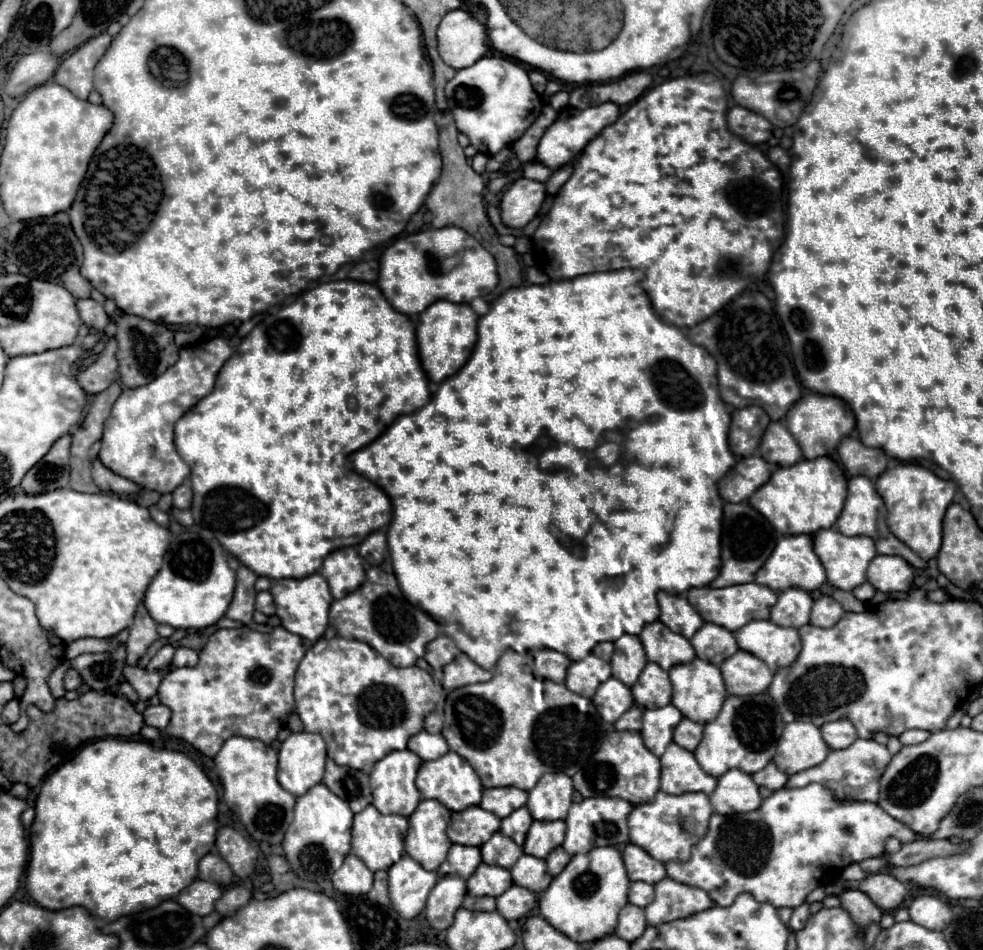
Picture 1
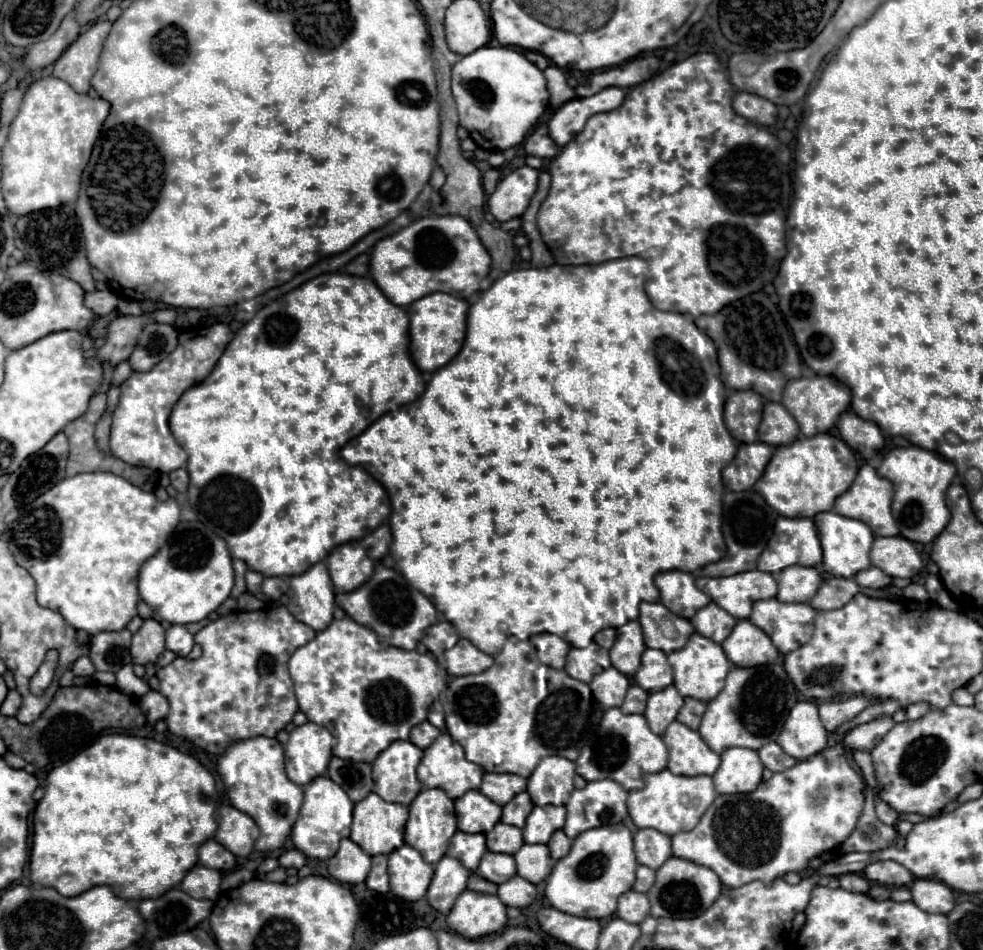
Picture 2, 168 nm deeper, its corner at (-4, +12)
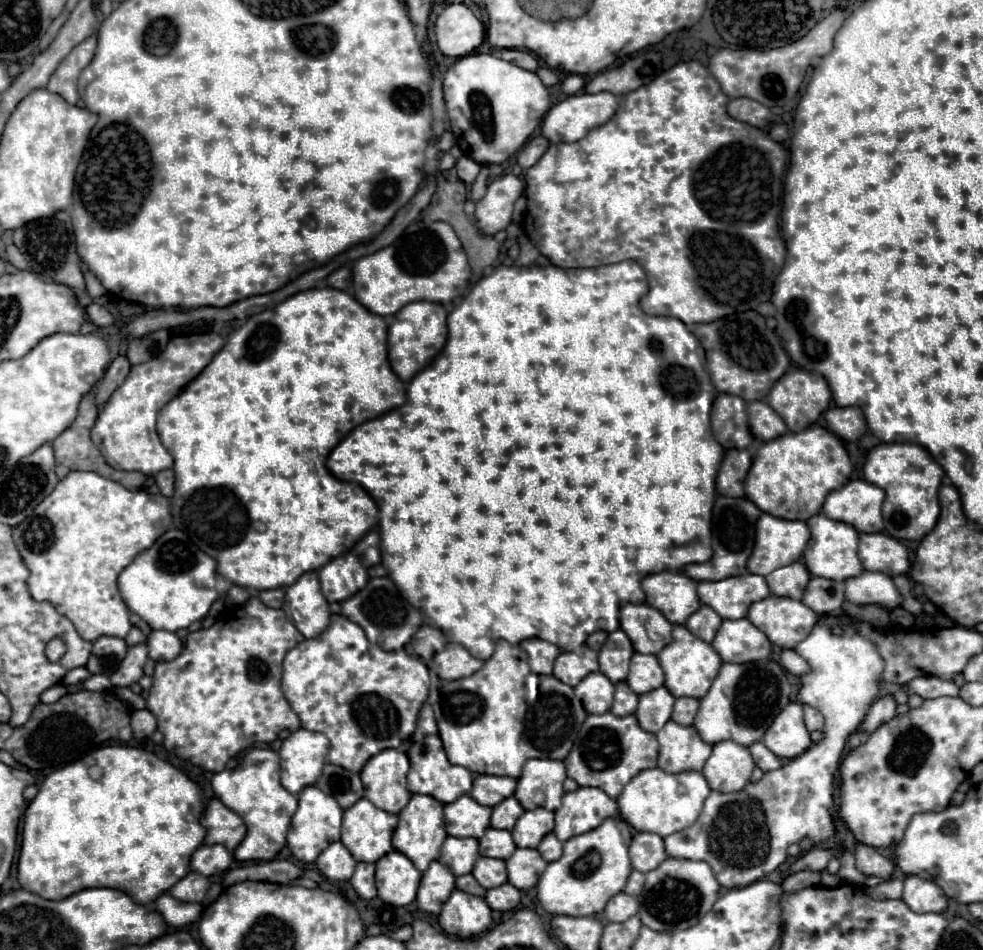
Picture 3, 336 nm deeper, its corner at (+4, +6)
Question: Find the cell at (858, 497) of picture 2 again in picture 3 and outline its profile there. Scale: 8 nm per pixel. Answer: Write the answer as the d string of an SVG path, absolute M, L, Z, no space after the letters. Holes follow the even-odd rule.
M850 480L840 490L828 494L822 512L838 522L854 526L858 532L882 532L884 490L866 480Z

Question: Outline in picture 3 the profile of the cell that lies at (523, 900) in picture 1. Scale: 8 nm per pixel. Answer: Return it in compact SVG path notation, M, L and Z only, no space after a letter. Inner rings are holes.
M502 884L498 888L488 890L486 894L486 902L492 910L500 910L500 912L508 912L508 910L516 910L520 904L520 890L516 890L512 884Z

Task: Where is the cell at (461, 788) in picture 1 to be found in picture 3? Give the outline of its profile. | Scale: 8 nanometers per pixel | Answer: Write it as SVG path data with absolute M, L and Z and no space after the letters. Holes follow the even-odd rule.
M426 736L420 742L414 742L408 750L410 772L408 772L408 790L412 794L428 794L434 796L442 804L450 804L472 788L472 772L464 766L454 766L448 762L446 752L438 736Z

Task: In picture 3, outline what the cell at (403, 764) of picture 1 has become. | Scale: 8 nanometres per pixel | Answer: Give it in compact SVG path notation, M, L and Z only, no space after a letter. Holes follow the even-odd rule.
M382 750L372 756L362 768L364 796L380 810L398 814L410 800L406 788L406 774L410 770L408 756L400 750Z

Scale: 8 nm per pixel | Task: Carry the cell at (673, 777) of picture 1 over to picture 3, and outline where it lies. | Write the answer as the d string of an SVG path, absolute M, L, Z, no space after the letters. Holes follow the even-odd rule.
M672 720L656 734L660 744L658 768L668 774L680 774L688 770L700 772L700 766L708 760L712 746L706 744L694 726L680 726Z

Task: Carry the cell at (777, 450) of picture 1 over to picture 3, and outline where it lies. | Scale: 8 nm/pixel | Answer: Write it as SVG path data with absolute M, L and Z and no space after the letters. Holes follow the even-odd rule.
M762 400L748 402L746 408L748 408L748 418L750 418L750 430L758 442L768 442L788 432L784 420L766 402Z

